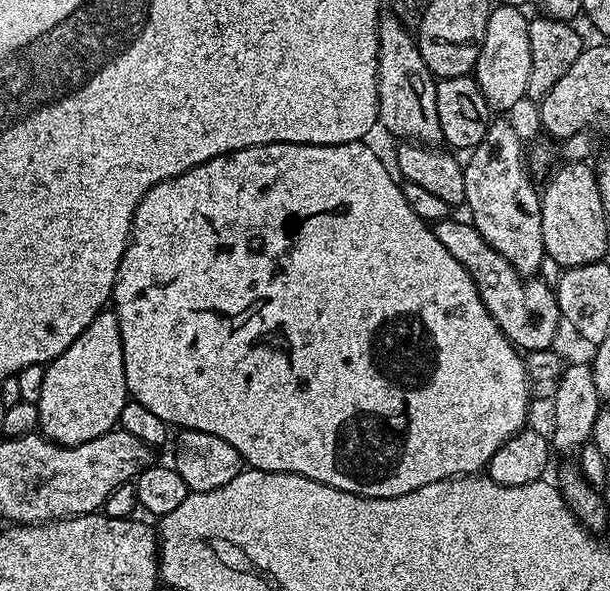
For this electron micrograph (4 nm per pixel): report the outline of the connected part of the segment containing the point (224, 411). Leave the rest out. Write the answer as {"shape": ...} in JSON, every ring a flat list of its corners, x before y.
{"shape":[[370,142,342,143,341,145,309,145,308,143,270,143,246,147,228,155,218,155,185,173,172,179,161,181,141,197,141,205,137,205,137,213,133,217,131,226,131,240,127,243,125,253,121,257,121,265,117,269,115,288,111,291,113,310,119,319,121,329,121,349,125,361,125,381,127,394,134,402,145,405,152,413,157,413,161,421,165,421,172,428,185,431,200,431,213,433,213,437,221,437,221,441,229,441,233,449,243,458,248,468,256,471,284,471,290,475,309,477,313,481,321,481,333,489,341,489,345,493,353,493,370,499,392,499,401,497,405,493,413,493,413,489,421,489,421,485,429,485,433,481,453,479,461,475,474,475,482,472,487,463,518,431,524,430,527,423,527,406,533,403,531,383,528,379,528,367,524,363,524,356,520,354,514,343,505,337,505,333,493,321,493,317,485,309,481,297,477,293,477,285,473,277,437,241,434,230,426,219,417,217,413,209,409,209,409,201,405,201,405,193,397,182,392,168,379,160,379,155,370,147]]}

